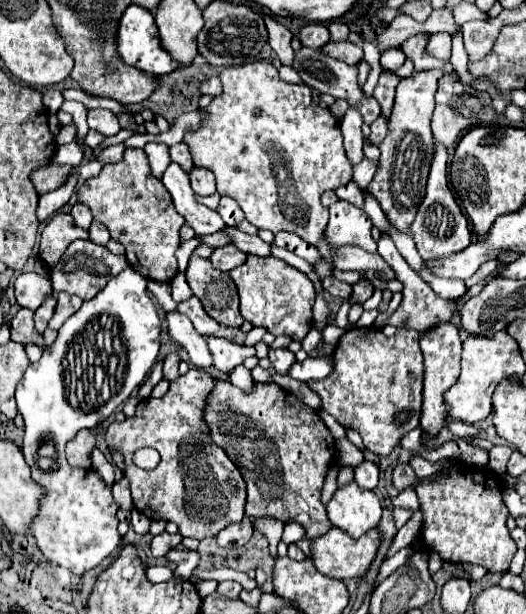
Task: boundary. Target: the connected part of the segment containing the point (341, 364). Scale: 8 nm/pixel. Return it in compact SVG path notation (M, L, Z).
M377 327L349 329L337 343L335 371L327 379L309 381L309 387L321 397L323 411L361 435L365 449L387 457L405 433L419 427L423 391L419 333L401 327L393 337L385 337Z

